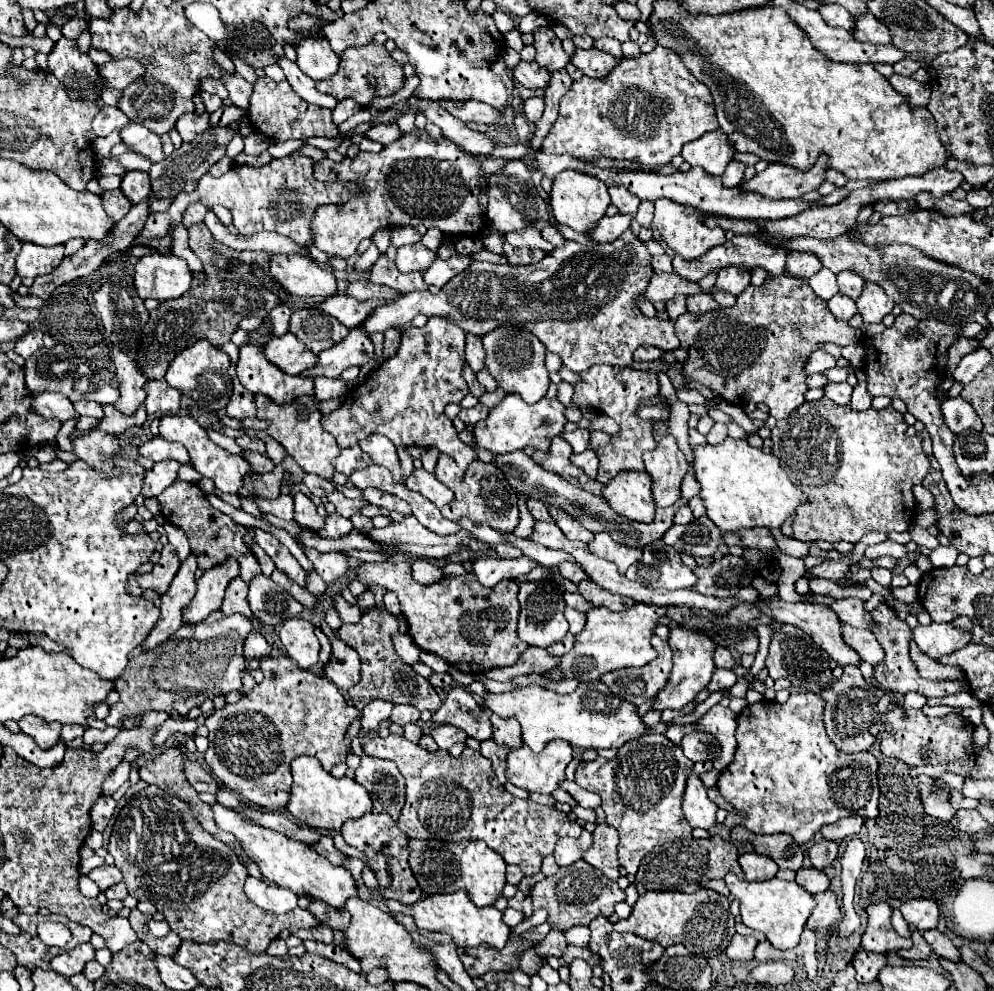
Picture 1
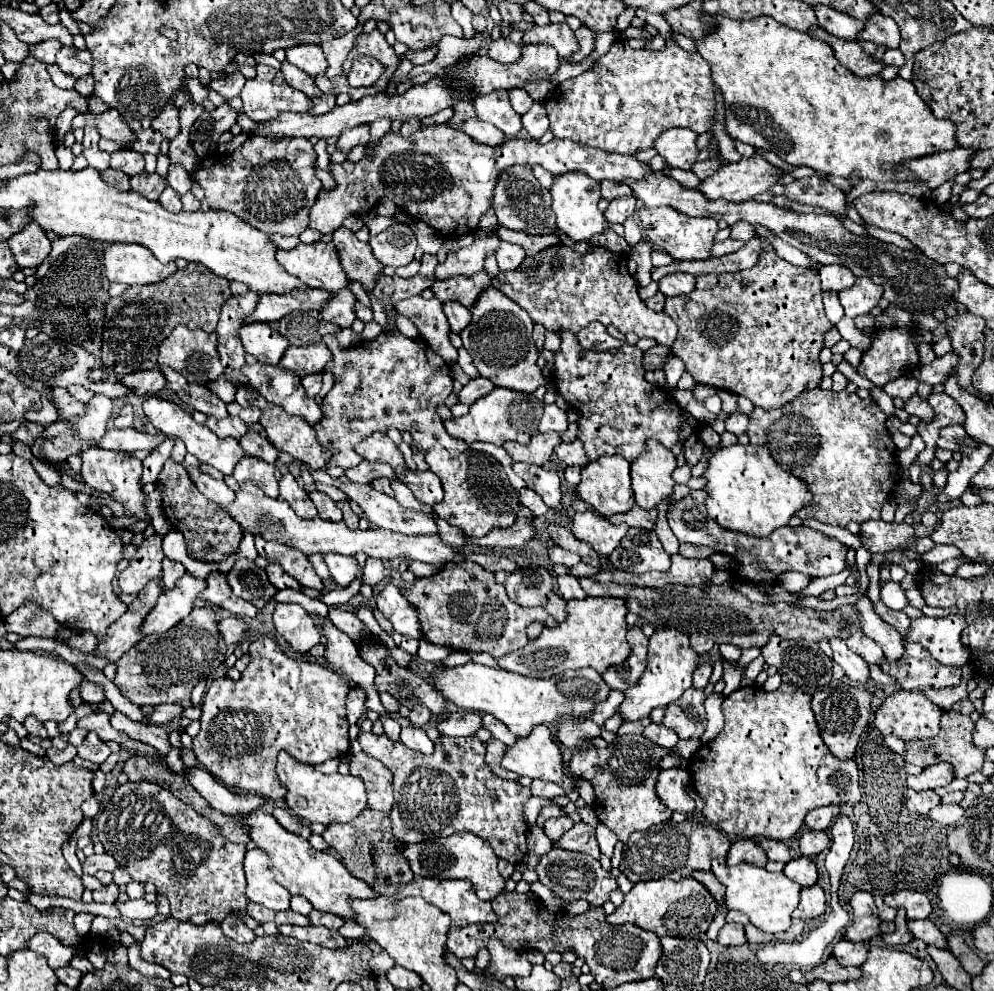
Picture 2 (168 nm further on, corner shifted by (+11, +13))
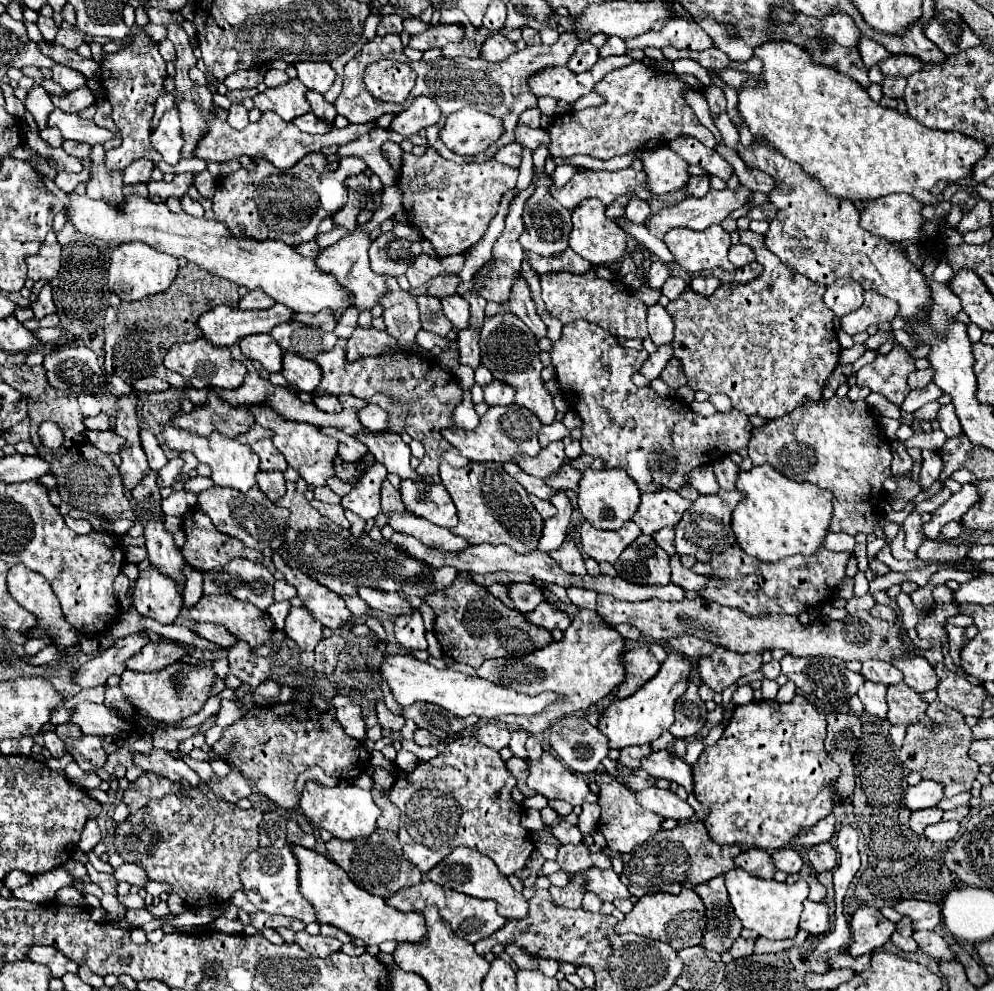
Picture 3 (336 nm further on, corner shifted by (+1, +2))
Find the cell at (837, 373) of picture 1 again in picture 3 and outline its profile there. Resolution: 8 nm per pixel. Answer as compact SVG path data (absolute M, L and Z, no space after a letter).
M854 344L851 348L842 349L838 363L841 365L853 364L866 351L863 344Z

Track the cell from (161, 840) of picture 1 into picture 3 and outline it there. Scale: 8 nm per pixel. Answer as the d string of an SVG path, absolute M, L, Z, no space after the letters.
M179 783L187 795L167 795L159 801L151 801L143 809L139 809L133 815L127 815L125 821L121 821L115 829L113 847L123 857L125 863L135 863L143 867L149 875L149 879L159 883L169 883L173 893L177 893L185 905L189 907L213 907L223 905L231 899L235 891L243 889L239 869L241 863L247 859L249 853L257 851L259 847L259 835L257 827L263 819L263 811L257 807L251 807L247 811L243 809L231 809L231 803L219 799L205 783L199 787L203 791L195 791L187 787L187 783Z

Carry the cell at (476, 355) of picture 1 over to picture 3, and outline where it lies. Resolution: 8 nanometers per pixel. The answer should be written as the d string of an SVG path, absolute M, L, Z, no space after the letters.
M451 295L447 299L441 299L443 305L443 313L445 317L457 327L457 329L467 329L469 327L469 303L465 299L461 299L459 295Z

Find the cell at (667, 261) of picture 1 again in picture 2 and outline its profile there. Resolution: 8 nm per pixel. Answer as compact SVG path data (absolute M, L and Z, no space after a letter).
M561 174L555 178L555 184L551 186L551 196L553 196L553 212L557 216L557 228L567 234L571 240L591 240L595 234L601 234L605 230L615 230L619 236L623 236L624 227L621 224L611 224L605 222L605 216L599 212L597 202L599 202L599 182L593 182L587 174Z

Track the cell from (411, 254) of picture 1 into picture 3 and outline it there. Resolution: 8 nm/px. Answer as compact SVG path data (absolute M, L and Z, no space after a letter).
M381 233L369 249L371 269L379 275L405 275L407 267L415 259L411 253L411 243L405 239L397 239L391 233Z

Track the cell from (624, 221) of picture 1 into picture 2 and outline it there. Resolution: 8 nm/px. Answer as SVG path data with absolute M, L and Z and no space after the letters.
M621 196L621 198L615 198L609 202L609 208L605 212L605 218L609 222L615 222L615 224L623 224L629 216L633 216L637 208L637 200L633 196Z

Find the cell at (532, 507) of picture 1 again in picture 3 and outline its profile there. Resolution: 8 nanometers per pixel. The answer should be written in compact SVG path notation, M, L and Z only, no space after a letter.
M531 495L531 503L533 503L533 507L537 509L537 513L539 513L543 519L549 519L549 517L553 517L553 515L557 513L557 509L555 509L549 501L543 501L543 499L539 499L539 497L533 497L533 495Z

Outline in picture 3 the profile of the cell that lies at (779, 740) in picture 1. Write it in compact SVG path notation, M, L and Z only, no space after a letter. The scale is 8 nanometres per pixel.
M799 695L785 705L777 701L751 701L735 707L723 737L717 745L705 749L693 767L695 797L711 809L705 819L711 839L717 843L759 847L769 851L789 845L791 839L809 831L817 821L827 817L841 801L833 789L841 769L829 759L823 741L825 715Z

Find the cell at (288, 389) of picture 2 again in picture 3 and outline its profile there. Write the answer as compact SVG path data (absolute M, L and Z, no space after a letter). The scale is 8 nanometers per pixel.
M319 429L319 431L325 433L325 435L329 435L329 437L339 439L339 457L341 457L343 461L357 463L357 461L361 461L363 455L367 453L367 447L365 447L359 439L355 439L355 437L351 437L351 435L345 435L345 433L339 431L339 429Z

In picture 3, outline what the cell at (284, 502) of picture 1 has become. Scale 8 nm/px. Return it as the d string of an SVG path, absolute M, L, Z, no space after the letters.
M259 471L257 485L267 497L271 497L271 501L279 501L285 495L285 479L281 471Z

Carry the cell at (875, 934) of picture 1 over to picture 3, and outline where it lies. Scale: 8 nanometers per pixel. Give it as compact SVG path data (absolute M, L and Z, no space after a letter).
M861 907L851 917L851 931L853 943L847 953L857 957L883 947L895 933L895 923L885 919L875 907Z

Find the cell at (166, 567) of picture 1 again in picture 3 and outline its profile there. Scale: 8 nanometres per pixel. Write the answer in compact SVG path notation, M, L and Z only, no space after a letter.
M147 567L139 573L133 605L143 617L151 617L159 623L173 623L183 607L183 597L171 577L163 577L157 567Z

